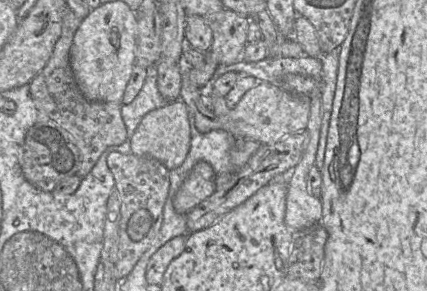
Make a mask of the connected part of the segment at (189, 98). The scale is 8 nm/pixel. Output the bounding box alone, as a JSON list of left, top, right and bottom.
[179,54,310,144]

